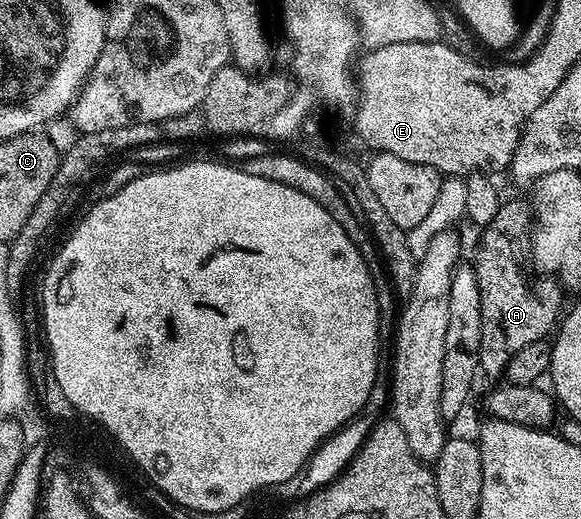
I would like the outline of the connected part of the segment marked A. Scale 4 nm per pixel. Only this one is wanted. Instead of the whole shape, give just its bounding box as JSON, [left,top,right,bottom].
[471,199,561,377]

